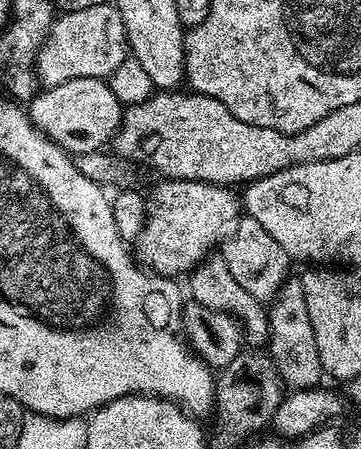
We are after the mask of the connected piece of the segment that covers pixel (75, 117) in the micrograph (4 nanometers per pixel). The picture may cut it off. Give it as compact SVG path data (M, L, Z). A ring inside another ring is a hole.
M103 77L70 79L66 83L41 88L26 105L34 127L69 155L103 150L120 130L124 110L125 106L120 104L118 95L114 95Z

